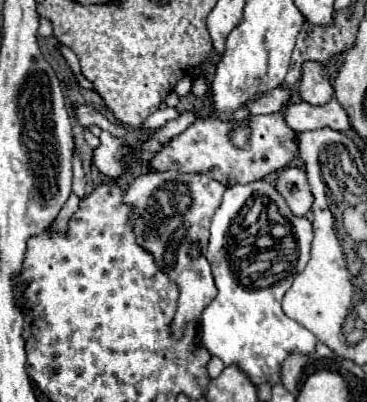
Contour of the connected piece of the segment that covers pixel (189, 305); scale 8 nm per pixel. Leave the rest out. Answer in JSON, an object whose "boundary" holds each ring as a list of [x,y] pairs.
{"boundary":[[[167,170],[139,176],[123,198],[123,202],[135,206],[131,218],[135,218],[137,242],[153,254],[157,266],[169,274],[181,290],[179,308],[171,322],[175,338],[181,338],[187,322],[199,322],[203,308],[217,296],[211,266],[205,254],[209,242],[209,222],[221,204],[223,192],[225,186],[205,174],[181,174]]]}

